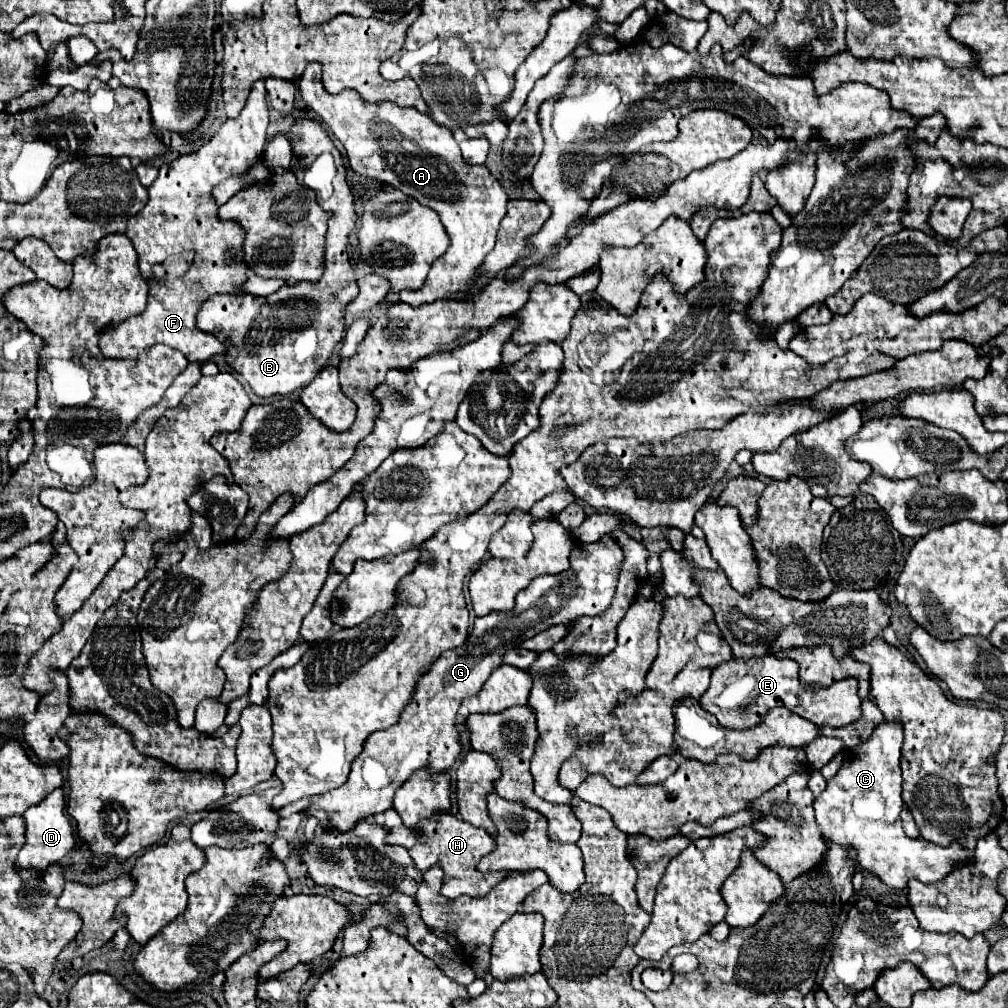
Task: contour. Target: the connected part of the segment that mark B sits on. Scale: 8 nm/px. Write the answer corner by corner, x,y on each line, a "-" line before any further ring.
314,120
292,124
290,134
294,150
294,172
304,174
304,170
324,152
330,152
334,156
338,168
338,174
334,178
334,194
328,200
320,202
320,206
330,212
324,248
324,274
320,282
296,282
292,288
286,284
268,296
214,294
200,306
196,314
196,328
214,334
220,342
230,342
224,352
226,364
238,374
244,372
244,380
260,398
278,394
288,396
312,382
312,378
326,366
334,346
342,340
346,306
358,294
356,274
346,254
348,234
356,224
356,212
354,198
346,182
342,156
330,140
328,132

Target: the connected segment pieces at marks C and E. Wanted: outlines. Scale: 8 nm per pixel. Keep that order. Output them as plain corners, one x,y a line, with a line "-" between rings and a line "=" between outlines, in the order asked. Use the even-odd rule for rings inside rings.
882,722
866,742
844,752
842,768
832,780
828,780
826,790
814,800
816,822
822,828
824,840
852,848
864,870
876,874
896,890
904,890
912,878
924,884
934,884
958,866
970,862
968,850
958,842
938,846
924,838
912,840
904,834
900,822
900,812
904,808
900,796
900,748
902,724
=
770,654
760,658
732,658
722,662
712,672
710,688
700,698
700,706
714,714
722,726
730,730
748,730
760,722
768,710
784,706
790,712
814,722
816,726
842,728
856,722
862,716
856,678
834,682
832,686
808,686
798,680
798,666
792,660
780,660
-
708,702
708,706
706,706

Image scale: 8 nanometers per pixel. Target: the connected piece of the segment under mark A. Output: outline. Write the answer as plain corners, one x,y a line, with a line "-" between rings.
316,62
306,66
298,86
306,106
322,118
346,148
348,162
356,174
392,188
398,188
400,184
400,190
406,196
416,198
420,204
438,212
450,236
448,250
432,264
424,286
416,292
400,292
400,300
416,308
436,298
466,294
479,277
478,268
484,258
494,248
500,220
506,214
508,194
502,184
484,164
472,166
464,162
452,132
416,108
398,108
392,102
366,104
360,102
360,96
354,90
328,96
320,82
320,64

